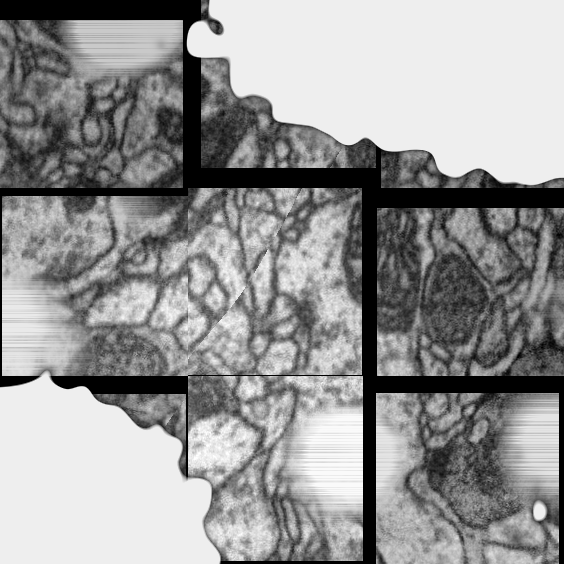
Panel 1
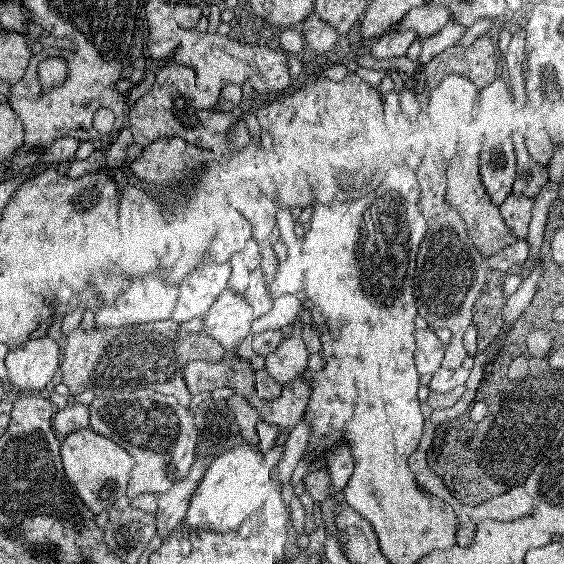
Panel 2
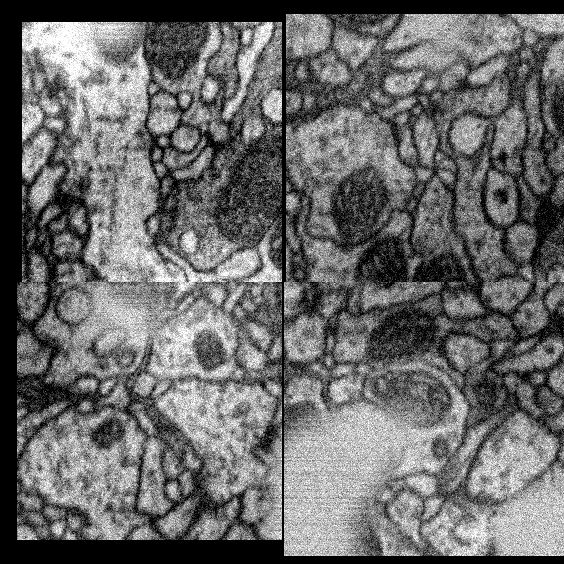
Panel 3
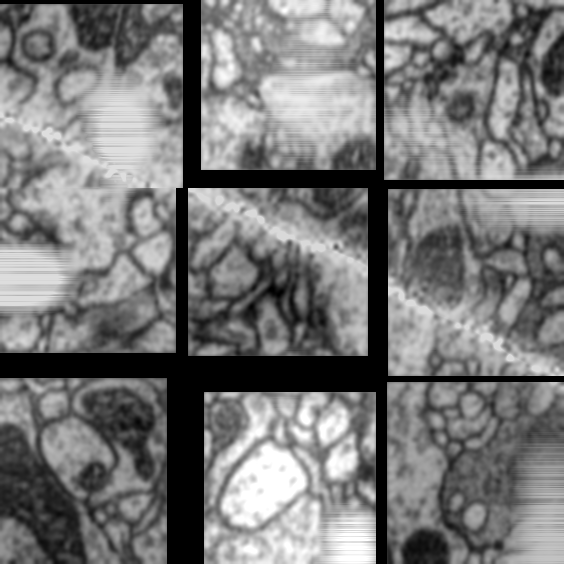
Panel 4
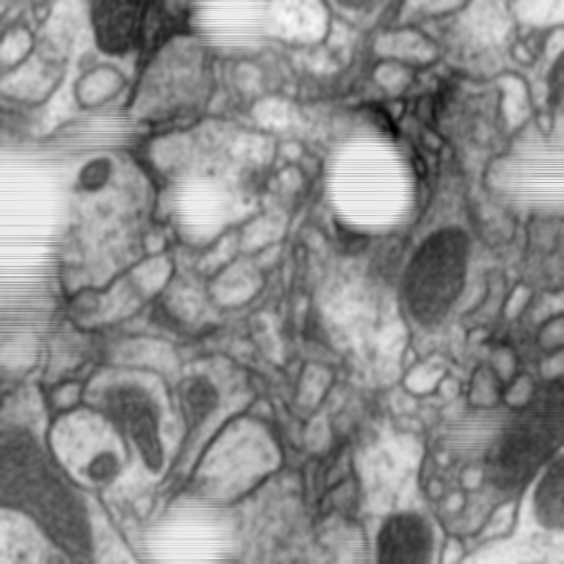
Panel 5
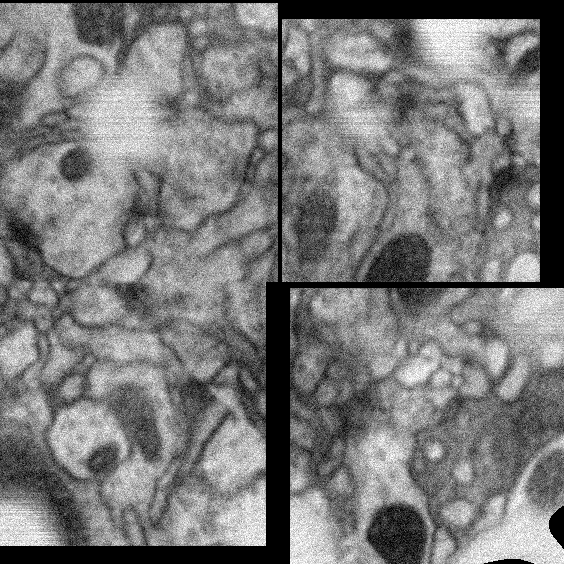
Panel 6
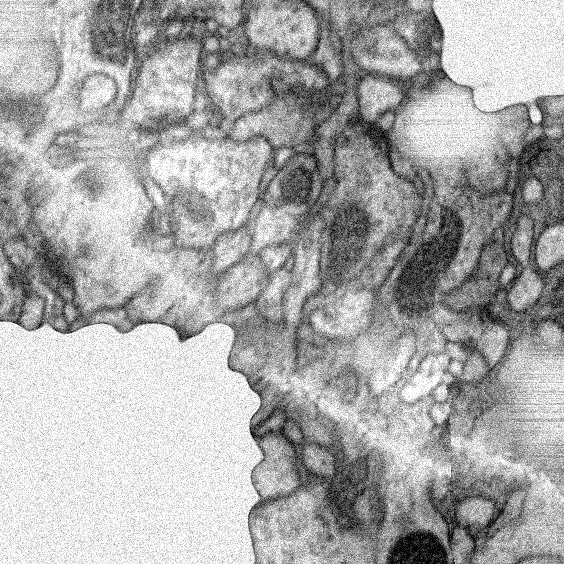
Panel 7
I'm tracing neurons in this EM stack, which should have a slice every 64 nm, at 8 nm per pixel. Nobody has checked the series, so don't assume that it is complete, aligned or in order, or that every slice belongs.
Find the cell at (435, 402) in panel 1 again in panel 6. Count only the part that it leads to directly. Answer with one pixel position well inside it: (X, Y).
(442, 379)

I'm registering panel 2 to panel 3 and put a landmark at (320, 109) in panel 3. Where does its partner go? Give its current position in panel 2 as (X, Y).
(305, 77)

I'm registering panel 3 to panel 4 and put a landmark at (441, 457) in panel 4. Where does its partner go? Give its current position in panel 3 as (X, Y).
(157, 185)

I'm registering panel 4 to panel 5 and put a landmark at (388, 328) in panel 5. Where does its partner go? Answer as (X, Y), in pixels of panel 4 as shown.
(413, 332)

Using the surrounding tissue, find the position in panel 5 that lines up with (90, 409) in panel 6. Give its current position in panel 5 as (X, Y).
(90, 415)

